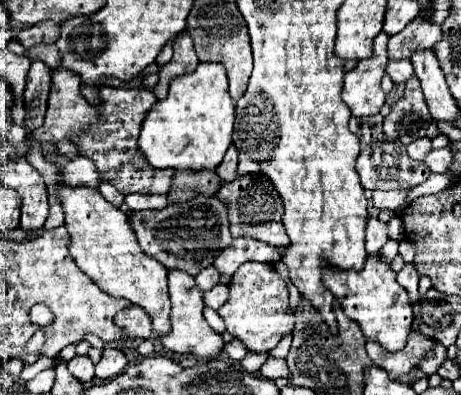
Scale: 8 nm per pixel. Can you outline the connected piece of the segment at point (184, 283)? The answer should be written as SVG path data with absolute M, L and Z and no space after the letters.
M170 270L168 272L168 286L170 286L170 300L172 300L172 332L168 336L162 336L162 344L166 350L180 352L180 354L194 354L196 358L216 360L224 350L224 340L218 332L214 332L208 322L204 320L204 302L202 302L202 290L196 286L194 278L182 270Z

